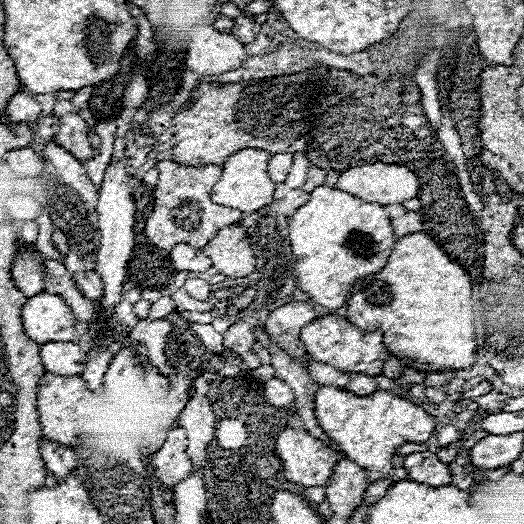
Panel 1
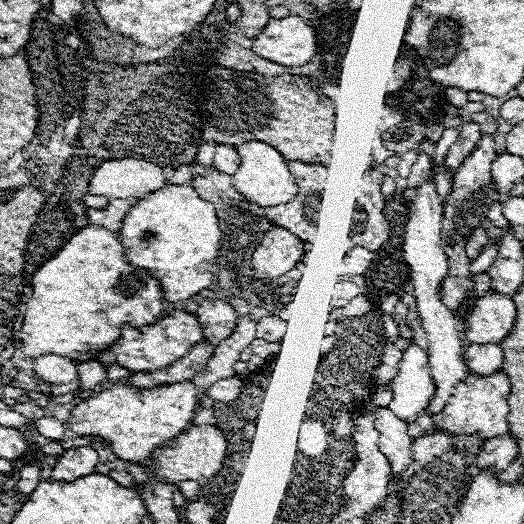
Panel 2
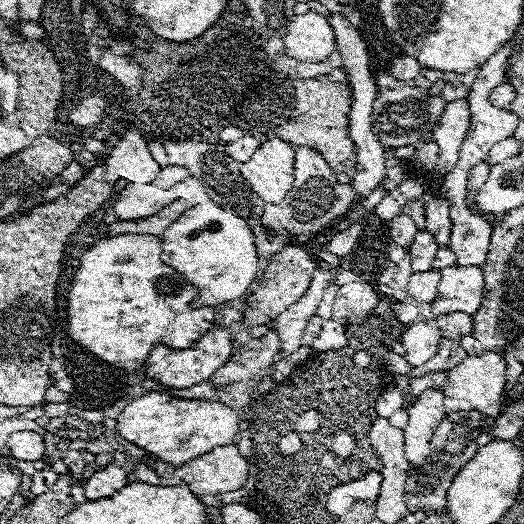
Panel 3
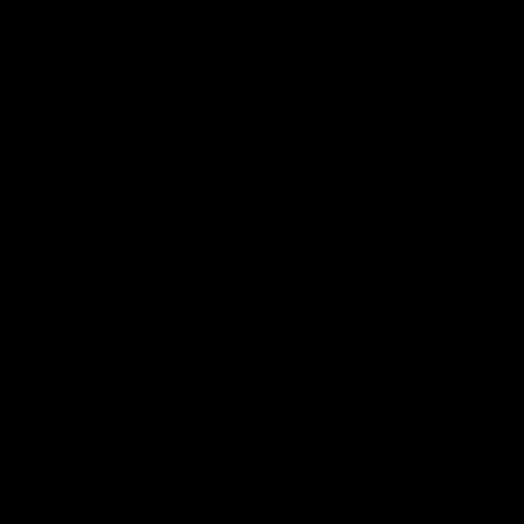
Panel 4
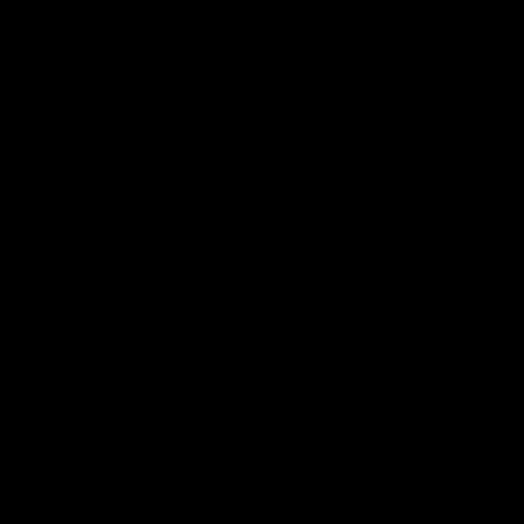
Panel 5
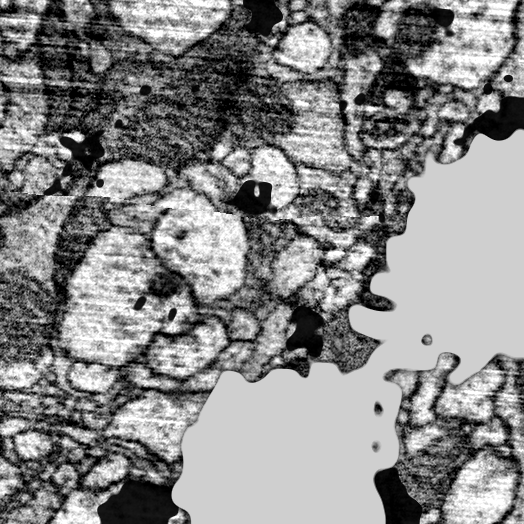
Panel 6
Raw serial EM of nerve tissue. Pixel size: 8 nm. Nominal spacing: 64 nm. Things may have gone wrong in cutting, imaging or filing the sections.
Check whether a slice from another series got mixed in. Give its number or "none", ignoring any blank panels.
none

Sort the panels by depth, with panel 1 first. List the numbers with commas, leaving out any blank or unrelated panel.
1, 2, 6, 3

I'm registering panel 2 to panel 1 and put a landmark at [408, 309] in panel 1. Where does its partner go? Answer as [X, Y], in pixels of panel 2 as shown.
[94, 303]

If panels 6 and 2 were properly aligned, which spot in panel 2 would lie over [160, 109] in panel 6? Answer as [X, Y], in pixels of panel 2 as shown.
[150, 103]

